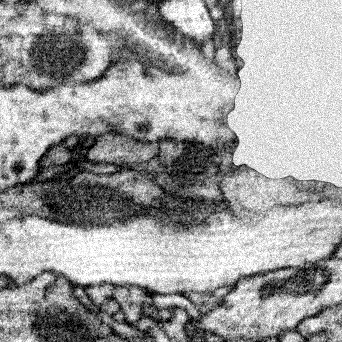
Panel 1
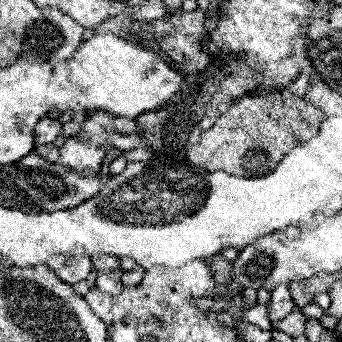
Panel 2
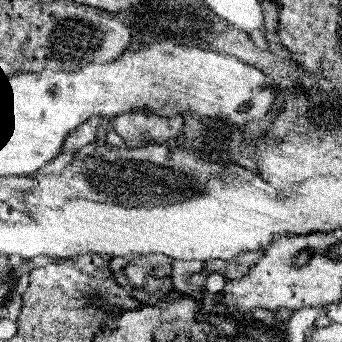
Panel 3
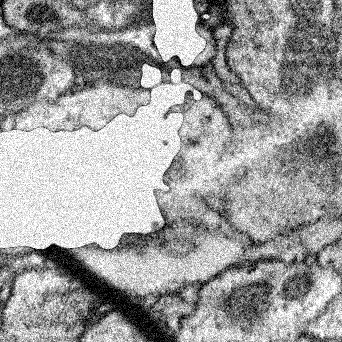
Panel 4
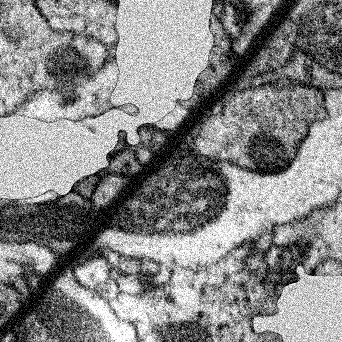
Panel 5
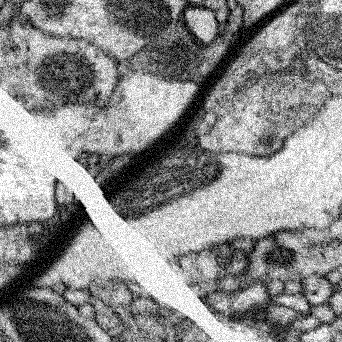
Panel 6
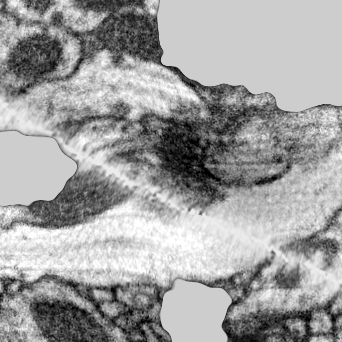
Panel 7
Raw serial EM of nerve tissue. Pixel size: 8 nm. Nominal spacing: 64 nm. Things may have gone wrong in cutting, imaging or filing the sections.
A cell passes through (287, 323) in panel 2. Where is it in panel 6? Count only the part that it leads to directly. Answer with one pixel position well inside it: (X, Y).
(340, 302)

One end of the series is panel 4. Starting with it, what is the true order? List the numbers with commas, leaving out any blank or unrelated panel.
4, 3, 1, 7, 6, 2, 5

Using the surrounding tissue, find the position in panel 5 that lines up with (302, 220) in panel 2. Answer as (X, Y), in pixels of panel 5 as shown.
(327, 213)

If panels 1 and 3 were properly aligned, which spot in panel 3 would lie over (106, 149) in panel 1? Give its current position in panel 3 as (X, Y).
(132, 127)

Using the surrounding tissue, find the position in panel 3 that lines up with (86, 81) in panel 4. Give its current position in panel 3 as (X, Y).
(141, 43)

